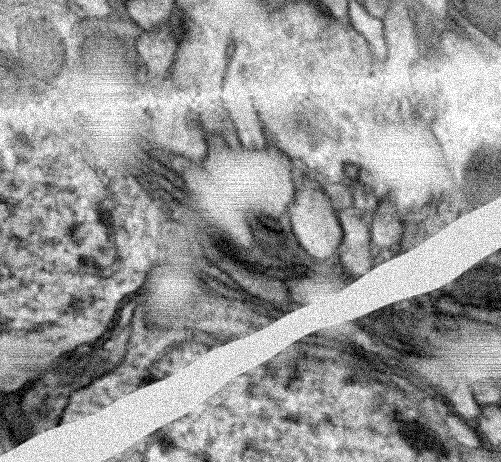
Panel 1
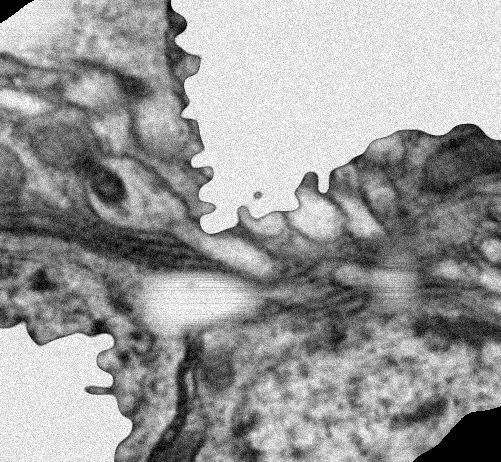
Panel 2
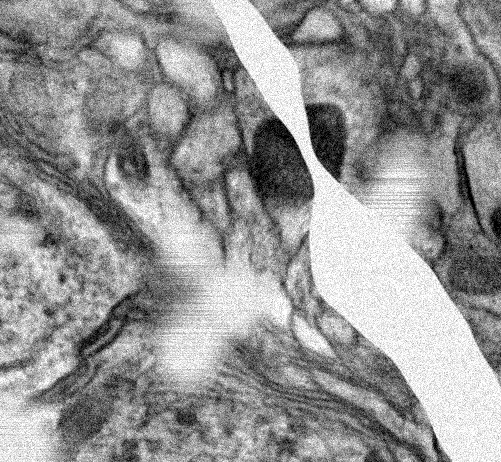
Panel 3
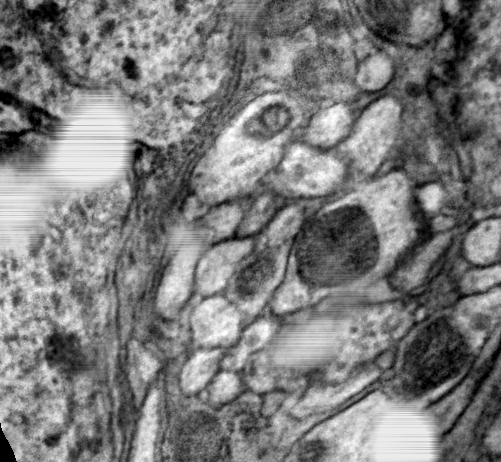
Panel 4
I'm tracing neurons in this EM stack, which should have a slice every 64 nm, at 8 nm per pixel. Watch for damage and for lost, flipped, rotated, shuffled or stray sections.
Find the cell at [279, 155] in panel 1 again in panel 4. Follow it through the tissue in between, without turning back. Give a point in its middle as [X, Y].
[216, 264]

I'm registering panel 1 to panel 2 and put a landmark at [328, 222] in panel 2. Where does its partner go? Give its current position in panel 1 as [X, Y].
[328, 245]

